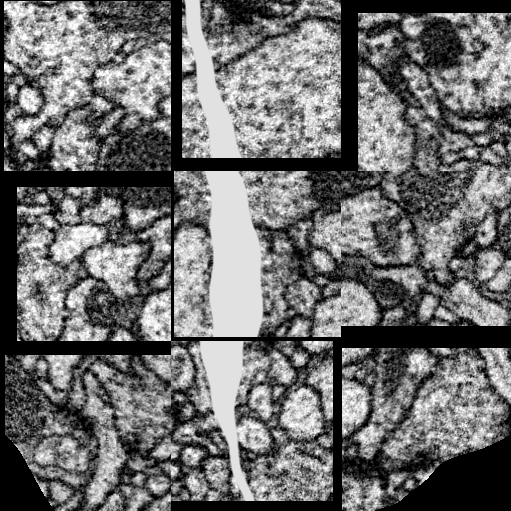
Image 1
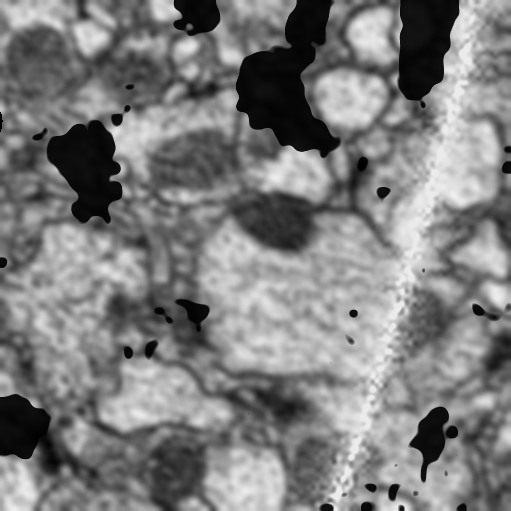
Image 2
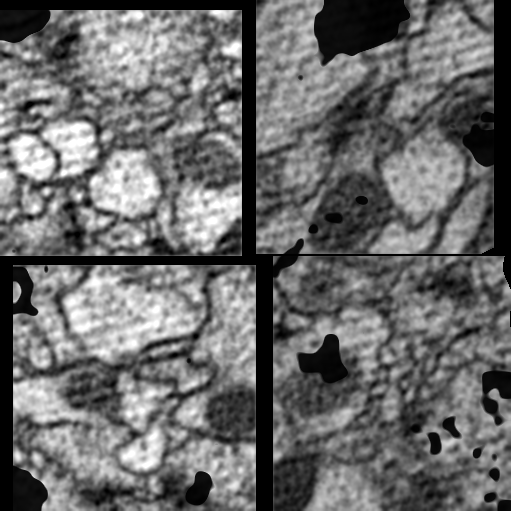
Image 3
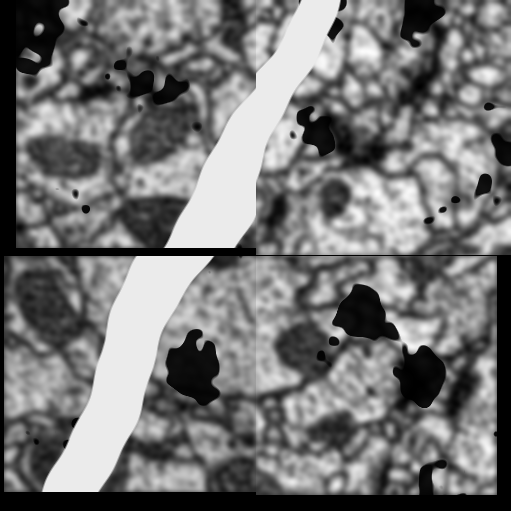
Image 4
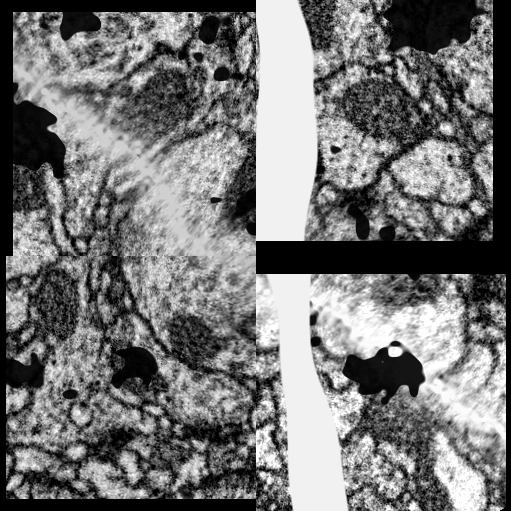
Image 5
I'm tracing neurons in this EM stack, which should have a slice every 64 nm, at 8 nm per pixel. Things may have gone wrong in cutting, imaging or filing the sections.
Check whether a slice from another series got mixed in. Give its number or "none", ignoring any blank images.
none

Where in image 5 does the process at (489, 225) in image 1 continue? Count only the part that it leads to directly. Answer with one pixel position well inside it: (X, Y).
(379, 1)

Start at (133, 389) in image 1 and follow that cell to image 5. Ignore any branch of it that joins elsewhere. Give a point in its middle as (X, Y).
(501, 400)

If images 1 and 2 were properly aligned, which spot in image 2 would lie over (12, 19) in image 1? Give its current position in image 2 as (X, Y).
(447, 500)

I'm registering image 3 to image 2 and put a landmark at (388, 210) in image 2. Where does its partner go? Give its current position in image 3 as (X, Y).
(185, 294)

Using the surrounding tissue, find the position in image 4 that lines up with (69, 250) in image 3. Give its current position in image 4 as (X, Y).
(355, 155)

